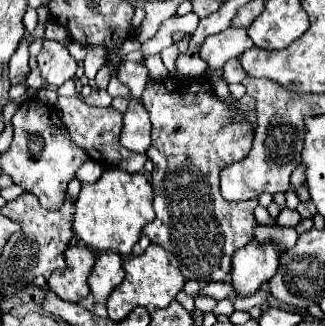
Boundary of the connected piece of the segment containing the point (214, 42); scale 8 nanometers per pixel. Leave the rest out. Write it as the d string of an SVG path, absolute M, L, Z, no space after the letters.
M230 26L224 32L218 32L210 38L206 38L200 48L200 56L208 62L210 70L216 70L216 68L222 68L226 60L240 56L244 50L248 50L252 46L254 44L248 38L246 30Z

